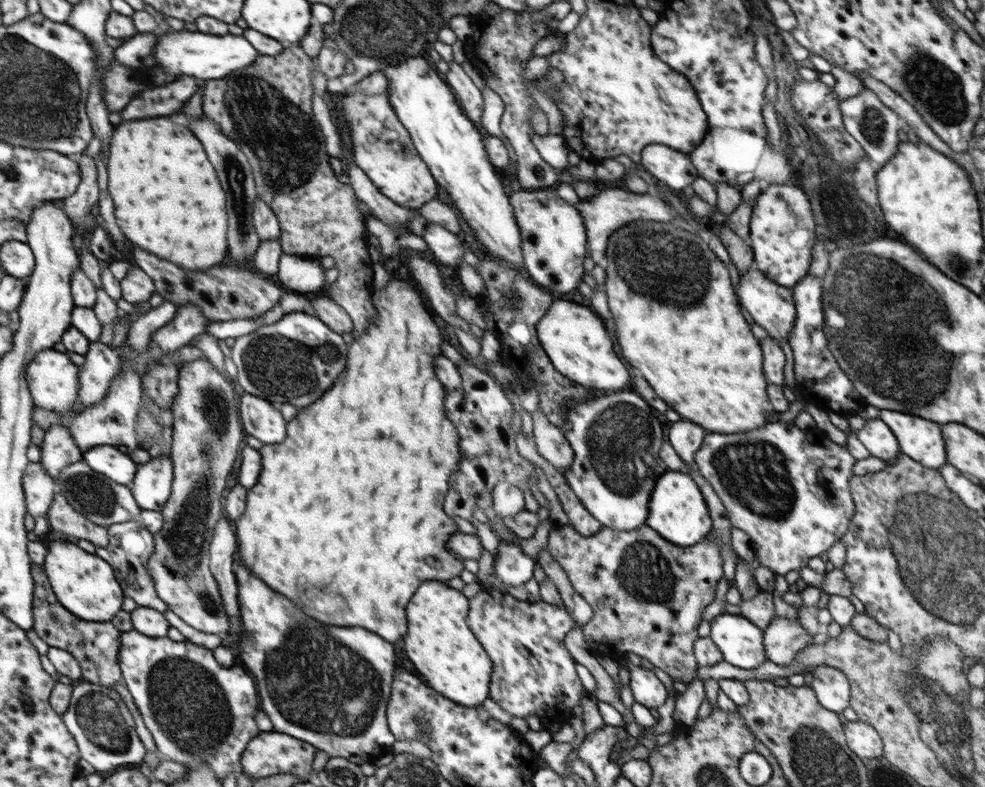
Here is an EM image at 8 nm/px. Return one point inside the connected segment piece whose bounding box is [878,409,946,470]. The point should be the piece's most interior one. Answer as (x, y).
(920, 439)

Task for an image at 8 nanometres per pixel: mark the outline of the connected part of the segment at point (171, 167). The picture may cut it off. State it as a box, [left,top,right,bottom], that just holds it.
[107,116,228,271]

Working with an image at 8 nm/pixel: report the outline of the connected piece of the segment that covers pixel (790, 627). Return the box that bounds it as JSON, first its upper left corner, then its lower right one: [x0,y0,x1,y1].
[763,615,813,666]

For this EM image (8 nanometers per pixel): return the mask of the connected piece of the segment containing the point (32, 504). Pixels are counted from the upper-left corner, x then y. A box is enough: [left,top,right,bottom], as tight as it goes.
[24,462,54,517]

